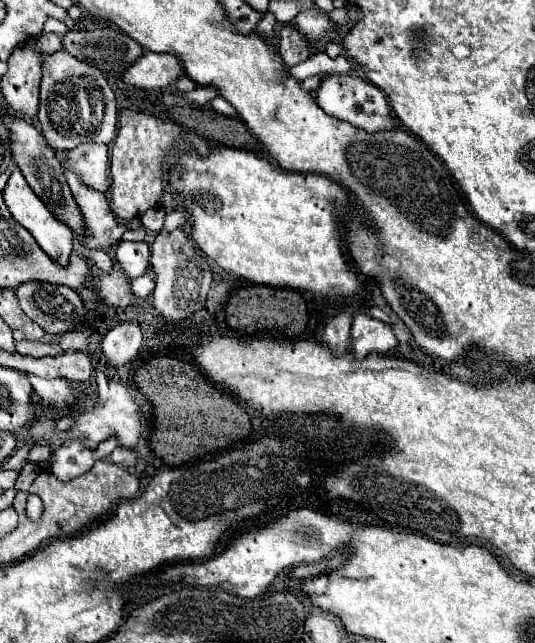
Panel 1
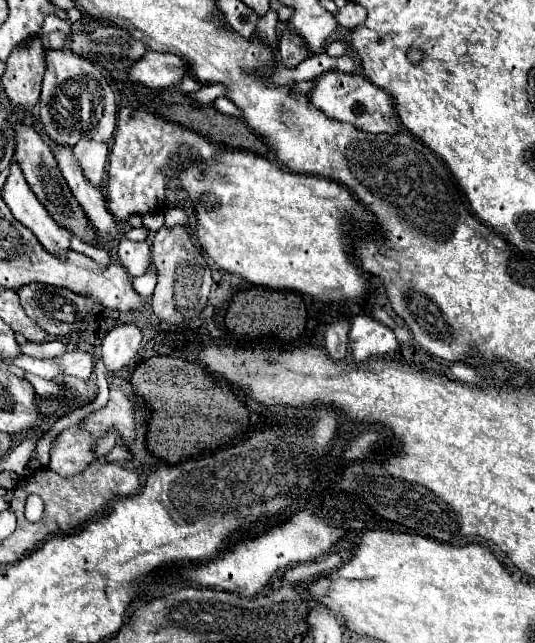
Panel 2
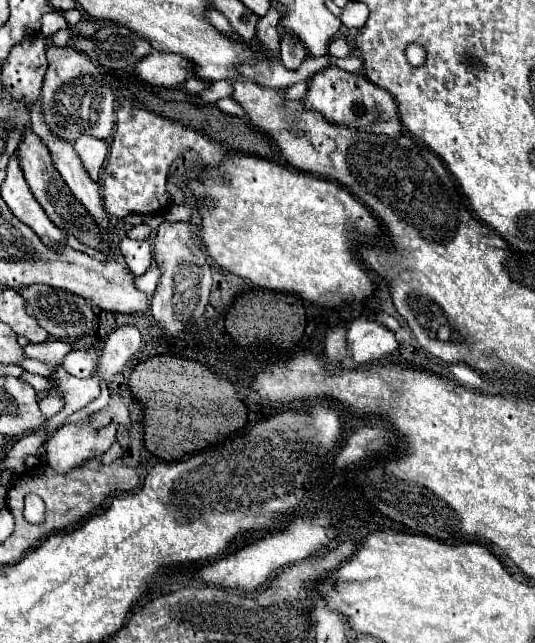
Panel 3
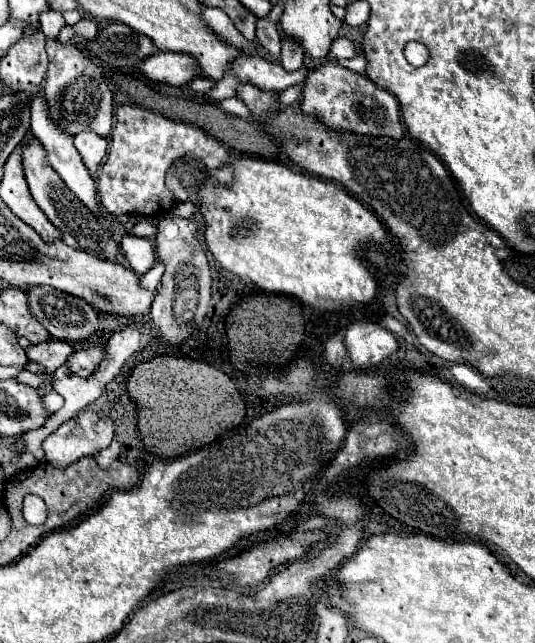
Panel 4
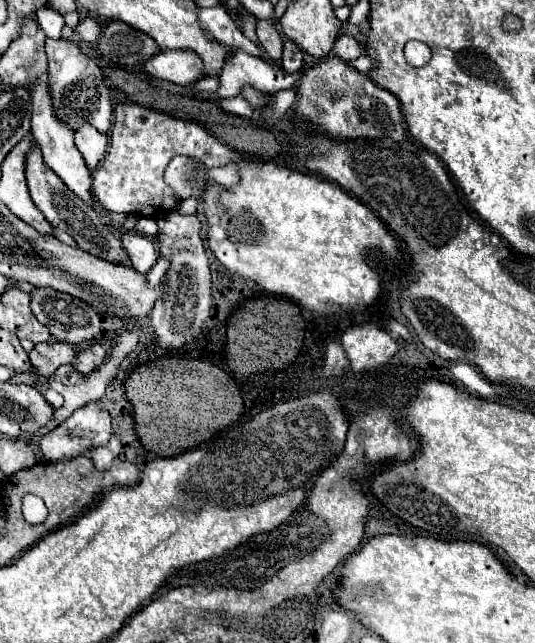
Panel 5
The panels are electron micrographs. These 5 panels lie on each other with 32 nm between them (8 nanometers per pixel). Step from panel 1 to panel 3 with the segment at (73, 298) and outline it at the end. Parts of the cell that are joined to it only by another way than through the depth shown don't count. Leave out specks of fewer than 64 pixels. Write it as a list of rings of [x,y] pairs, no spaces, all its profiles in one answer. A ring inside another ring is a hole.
[[[32,284],[22,290],[22,298],[26,302],[26,312],[54,338],[60,340],[74,340],[78,336],[84,336],[94,330],[96,326],[96,314],[92,312],[90,304],[72,292],[58,290],[52,286],[42,286],[42,284]]]

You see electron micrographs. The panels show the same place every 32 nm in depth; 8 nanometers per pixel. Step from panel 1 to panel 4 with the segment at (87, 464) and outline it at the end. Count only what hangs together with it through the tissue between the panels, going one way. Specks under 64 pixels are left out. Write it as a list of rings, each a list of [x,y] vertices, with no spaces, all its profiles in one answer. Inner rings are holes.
[[[84,412],[78,420],[64,422],[44,440],[46,462],[56,468],[68,468],[84,456],[96,456],[108,448],[114,438],[112,420],[100,420],[98,412]]]

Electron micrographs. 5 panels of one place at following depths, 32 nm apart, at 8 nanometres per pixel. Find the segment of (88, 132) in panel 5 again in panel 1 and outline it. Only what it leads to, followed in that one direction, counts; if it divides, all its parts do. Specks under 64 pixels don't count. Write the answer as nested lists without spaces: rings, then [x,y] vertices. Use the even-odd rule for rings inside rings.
[[[80,144],[80,148],[68,154],[66,166],[76,176],[80,176],[82,184],[102,194],[108,194],[110,166],[108,166],[108,150],[104,144]]]

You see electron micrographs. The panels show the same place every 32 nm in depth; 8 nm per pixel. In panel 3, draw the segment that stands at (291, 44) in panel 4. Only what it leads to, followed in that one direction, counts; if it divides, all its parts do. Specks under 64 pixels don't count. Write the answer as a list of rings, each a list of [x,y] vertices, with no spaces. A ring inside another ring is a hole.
[[[284,34],[280,40],[280,60],[288,70],[296,70],[308,56],[304,44],[294,34]]]

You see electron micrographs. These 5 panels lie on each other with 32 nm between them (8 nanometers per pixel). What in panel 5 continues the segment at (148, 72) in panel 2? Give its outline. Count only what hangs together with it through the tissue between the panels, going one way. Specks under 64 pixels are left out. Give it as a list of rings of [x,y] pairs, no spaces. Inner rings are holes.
[[[162,50],[146,60],[144,70],[152,78],[168,80],[172,84],[192,84],[204,76],[202,60],[188,50]]]

